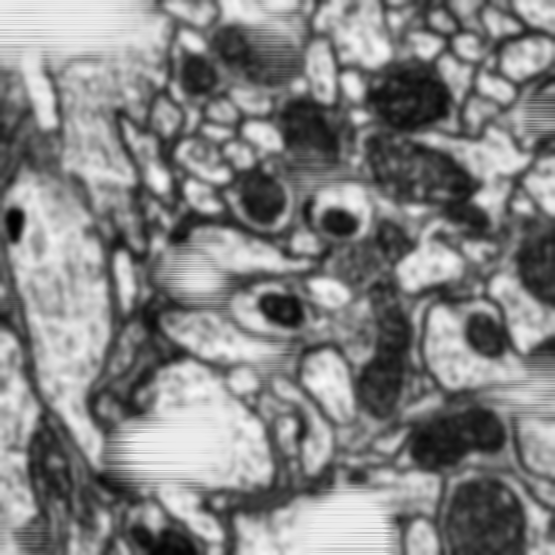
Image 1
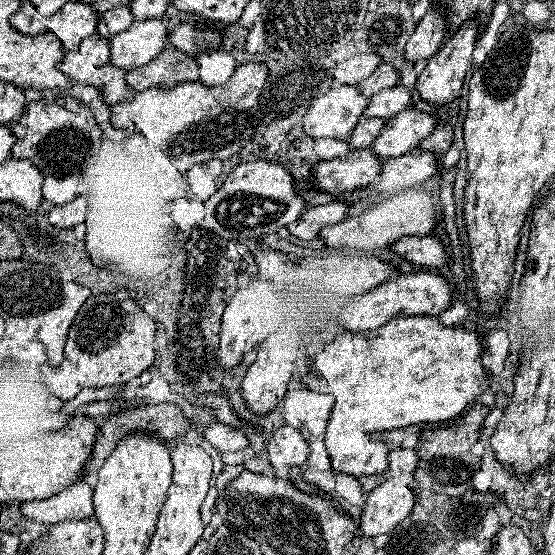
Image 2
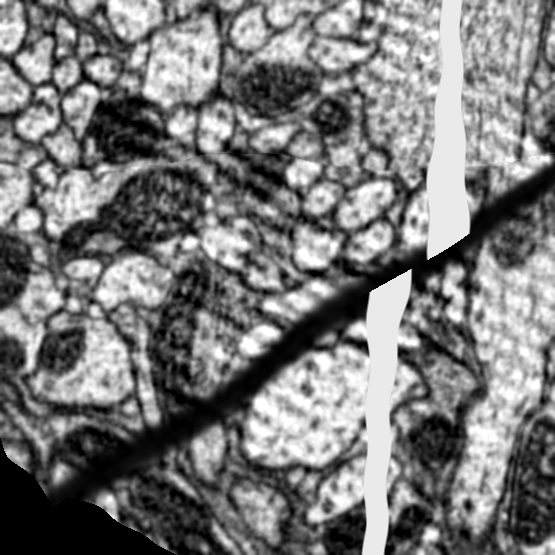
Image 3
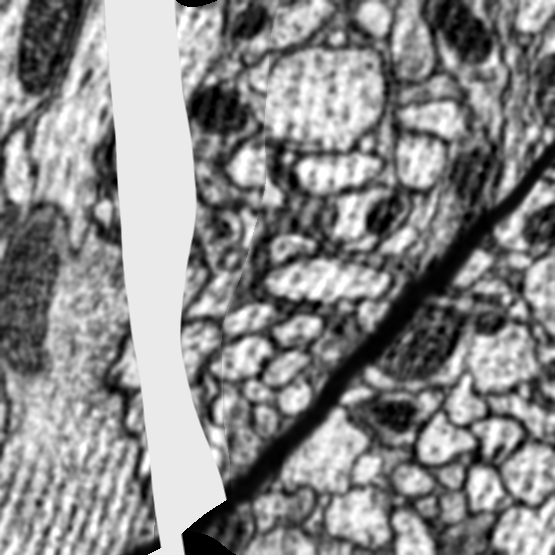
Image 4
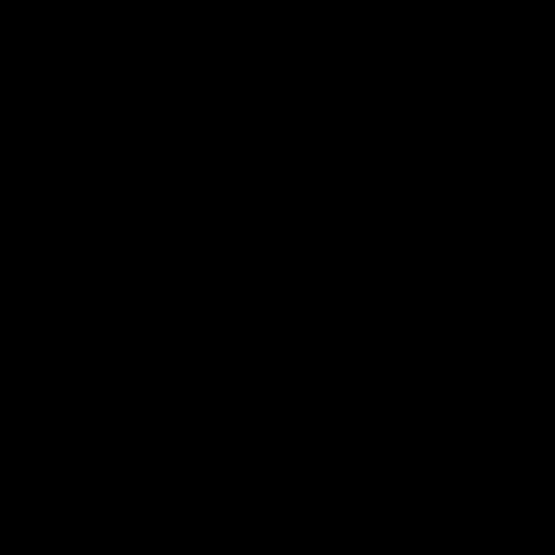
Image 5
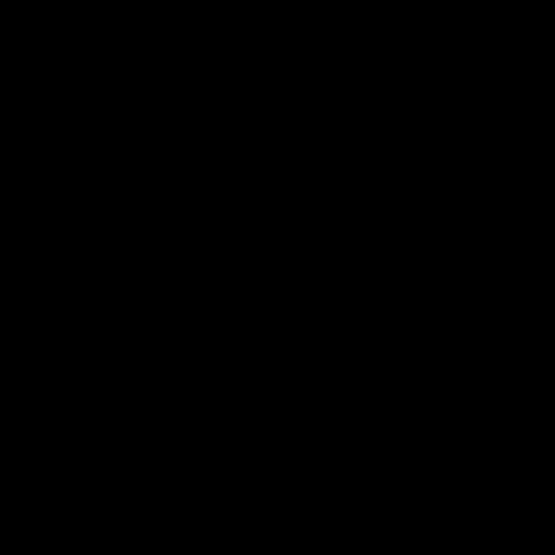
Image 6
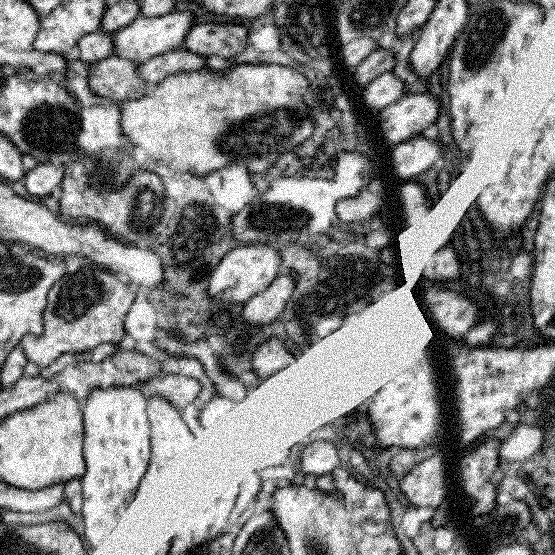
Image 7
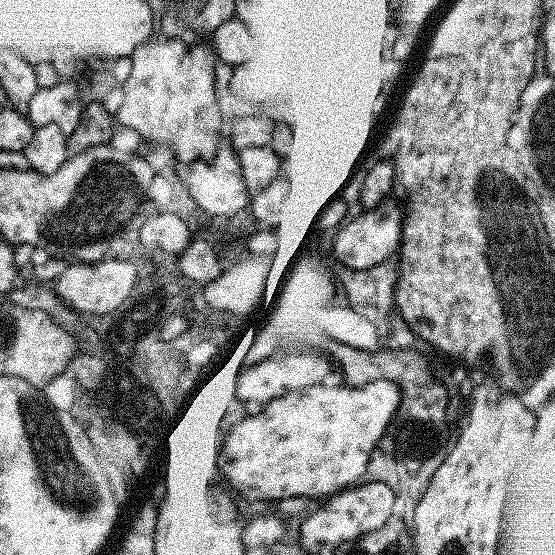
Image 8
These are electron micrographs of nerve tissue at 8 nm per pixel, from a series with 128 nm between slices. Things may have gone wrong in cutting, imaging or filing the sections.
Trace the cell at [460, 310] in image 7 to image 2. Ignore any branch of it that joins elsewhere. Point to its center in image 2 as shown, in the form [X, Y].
[414, 293]

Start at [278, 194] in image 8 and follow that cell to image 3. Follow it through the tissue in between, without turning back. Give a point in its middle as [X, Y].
[321, 202]

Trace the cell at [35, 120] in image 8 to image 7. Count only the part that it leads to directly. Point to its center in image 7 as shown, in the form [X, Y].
[144, 38]

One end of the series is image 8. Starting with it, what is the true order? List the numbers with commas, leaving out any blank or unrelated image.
8, 4, 3, 1, 2, 7

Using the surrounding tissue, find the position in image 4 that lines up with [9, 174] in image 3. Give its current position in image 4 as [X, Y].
[552, 400]

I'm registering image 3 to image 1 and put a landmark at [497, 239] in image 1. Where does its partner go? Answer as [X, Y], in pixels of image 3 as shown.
[64, 248]

